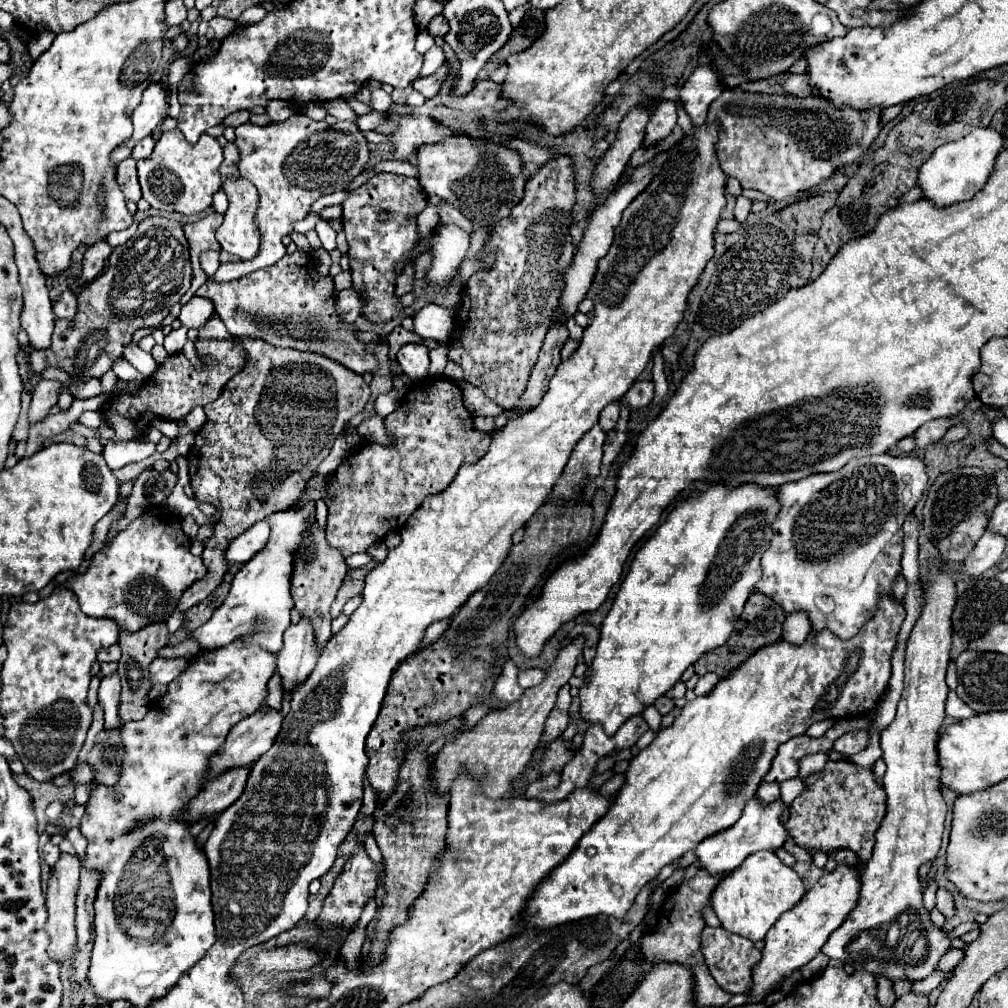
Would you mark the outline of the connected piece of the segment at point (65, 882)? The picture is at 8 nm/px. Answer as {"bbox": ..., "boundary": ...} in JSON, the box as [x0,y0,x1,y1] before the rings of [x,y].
{"bbox":[46,854,80,960],"boundary":[[[62,854],[62,858],[58,860],[52,878],[48,882],[48,890],[46,890],[46,908],[48,908],[48,922],[46,922],[46,932],[50,934],[50,956],[54,960],[68,960],[76,954],[76,928],[74,928],[74,898],[76,898],[76,876],[80,872],[80,860],[76,856],[70,854]]]}

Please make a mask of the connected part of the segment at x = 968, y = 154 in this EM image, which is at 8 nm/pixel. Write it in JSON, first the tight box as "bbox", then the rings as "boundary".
{"bbox":[916,128,1002,208],"boundary":[[[976,128],[962,140],[948,142],[936,148],[932,156],[920,166],[916,186],[922,190],[922,198],[930,200],[936,208],[948,208],[958,202],[970,200],[986,184],[1000,150],[1002,140],[996,132],[992,132],[992,128]]]}

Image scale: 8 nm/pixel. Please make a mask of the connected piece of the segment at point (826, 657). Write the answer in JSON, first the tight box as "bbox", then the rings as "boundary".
{"bbox":[520,596,906,932],"boundary":[[[882,596],[880,602],[878,602],[878,612],[872,620],[868,620],[862,628],[860,634],[856,634],[852,640],[840,640],[836,636],[832,636],[832,632],[828,630],[822,630],[818,634],[810,634],[808,640],[802,644],[802,646],[794,646],[794,644],[788,644],[784,640],[772,644],[772,648],[764,648],[764,652],[758,652],[756,656],[752,656],[752,660],[746,660],[744,662],[744,668],[738,668],[736,670],[736,676],[730,676],[728,680],[720,680],[718,686],[708,694],[708,696],[700,696],[692,702],[688,702],[680,714],[676,716],[674,724],[670,728],[664,728],[656,734],[654,742],[640,750],[640,754],[636,758],[632,758],[628,770],[626,770],[626,780],[624,780],[624,786],[618,790],[618,794],[614,796],[614,802],[612,806],[608,808],[606,816],[600,818],[590,830],[588,834],[584,834],[580,838],[580,842],[576,844],[576,848],[572,850],[572,854],[568,856],[568,860],[564,860],[562,864],[558,864],[536,888],[534,892],[530,894],[528,898],[528,904],[526,904],[526,910],[520,912],[520,918],[526,922],[524,926],[530,928],[530,930],[540,930],[540,932],[546,932],[548,928],[558,928],[562,924],[568,924],[568,922],[576,922],[576,920],[582,920],[582,918],[588,918],[588,916],[598,916],[598,914],[606,914],[606,916],[614,916],[614,918],[622,918],[624,912],[630,910],[634,898],[638,896],[638,892],[642,890],[644,884],[648,884],[650,880],[654,880],[660,870],[666,866],[666,864],[672,864],[676,862],[684,852],[688,850],[694,850],[696,844],[700,844],[704,838],[708,836],[714,836],[726,828],[730,828],[742,814],[746,802],[756,796],[756,790],[762,782],[762,778],[768,774],[770,766],[772,766],[772,760],[778,752],[778,746],[788,742],[790,738],[794,736],[800,736],[806,732],[806,728],[814,722],[820,722],[820,720],[836,720],[836,718],[864,718],[876,704],[878,700],[882,698],[882,694],[886,692],[888,688],[888,680],[890,680],[890,656],[892,656],[892,650],[896,646],[896,640],[898,640],[898,632],[900,632],[900,626],[904,622],[904,616],[906,616],[906,610],[902,604],[898,604],[892,596]]]}

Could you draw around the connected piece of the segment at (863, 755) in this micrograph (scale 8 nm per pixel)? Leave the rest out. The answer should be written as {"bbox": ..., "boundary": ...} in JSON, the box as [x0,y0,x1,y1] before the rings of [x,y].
{"bbox":[848,732,882,768],"boundary":[[[870,732],[870,742],[868,742],[868,748],[864,748],[862,752],[850,756],[848,760],[856,766],[862,766],[862,768],[872,768],[874,762],[882,756],[882,750],[880,750],[880,744],[878,744],[878,734],[876,732]]]}

